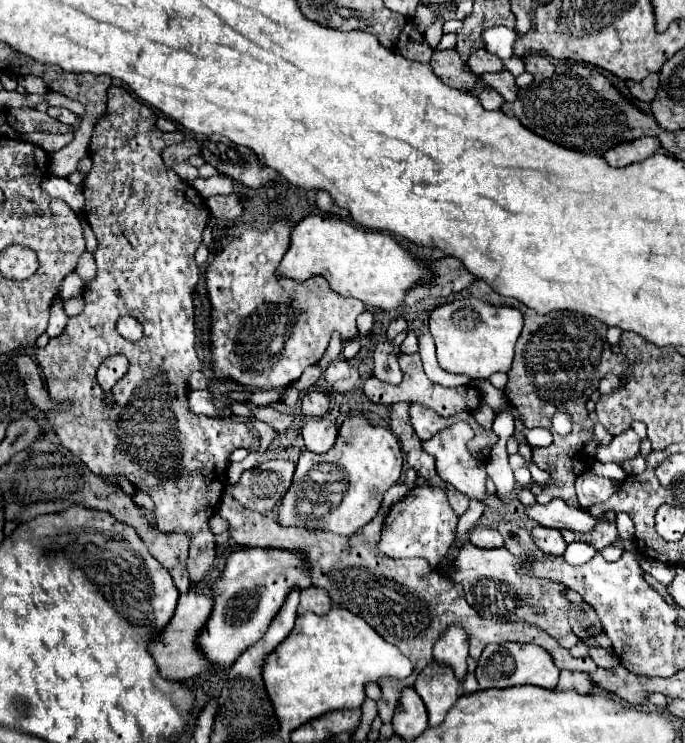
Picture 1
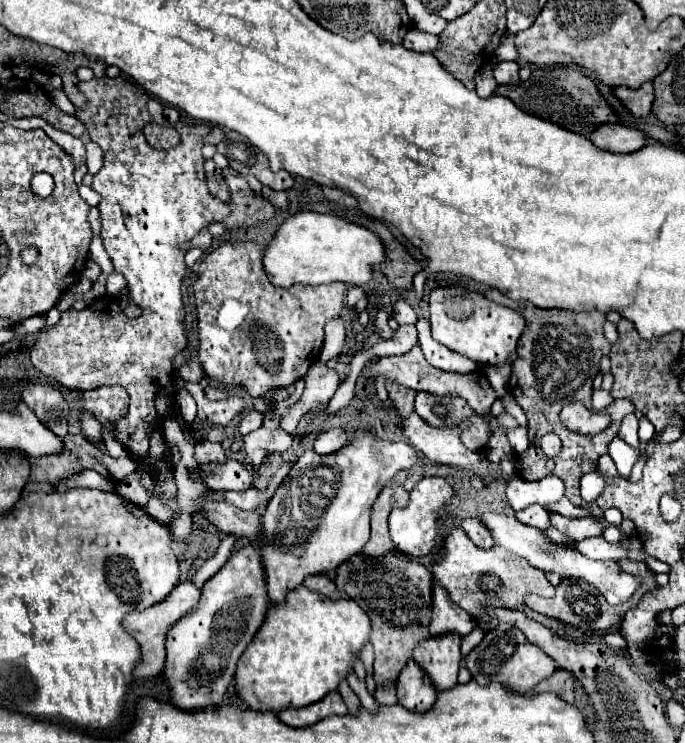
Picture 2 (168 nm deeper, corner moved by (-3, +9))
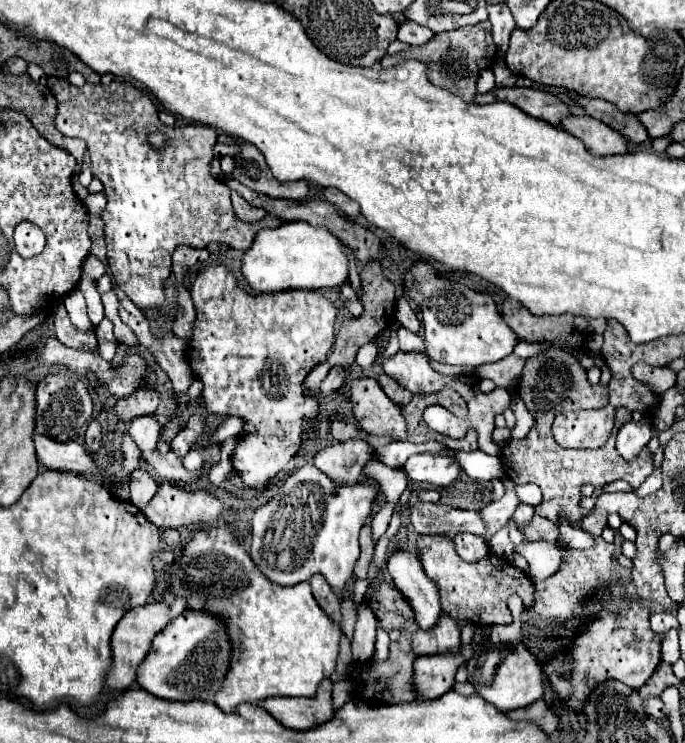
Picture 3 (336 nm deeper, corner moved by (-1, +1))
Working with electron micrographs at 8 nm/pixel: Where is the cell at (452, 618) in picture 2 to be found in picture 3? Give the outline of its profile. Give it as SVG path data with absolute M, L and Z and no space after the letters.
M396 550L388 558L386 568L398 590L402 590L406 598L414 602L414 614L418 618L418 626L422 630L432 630L442 614L440 606L442 598L438 584L424 574L418 556L408 550Z

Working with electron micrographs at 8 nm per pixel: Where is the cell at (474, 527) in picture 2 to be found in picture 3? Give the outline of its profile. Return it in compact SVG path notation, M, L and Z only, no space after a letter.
M458 534L454 544L458 556L462 556L466 562L478 562L490 554L490 546L484 542L484 538L474 538L474 534Z

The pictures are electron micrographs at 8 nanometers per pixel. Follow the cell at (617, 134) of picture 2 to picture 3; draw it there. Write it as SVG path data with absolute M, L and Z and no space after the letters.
M572 114L570 118L562 120L562 128L582 140L586 150L596 156L614 156L630 152L628 140L596 118Z

